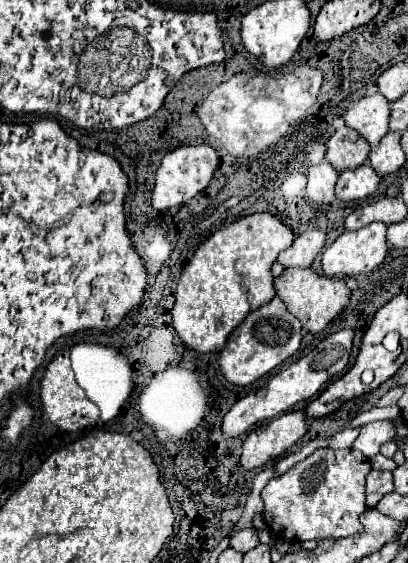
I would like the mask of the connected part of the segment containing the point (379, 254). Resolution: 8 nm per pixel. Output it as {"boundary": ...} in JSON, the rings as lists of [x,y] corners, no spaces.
{"boundary":[[[372,223],[358,231],[344,231],[322,255],[326,277],[352,277],[376,269],[388,253],[386,225]]]}

